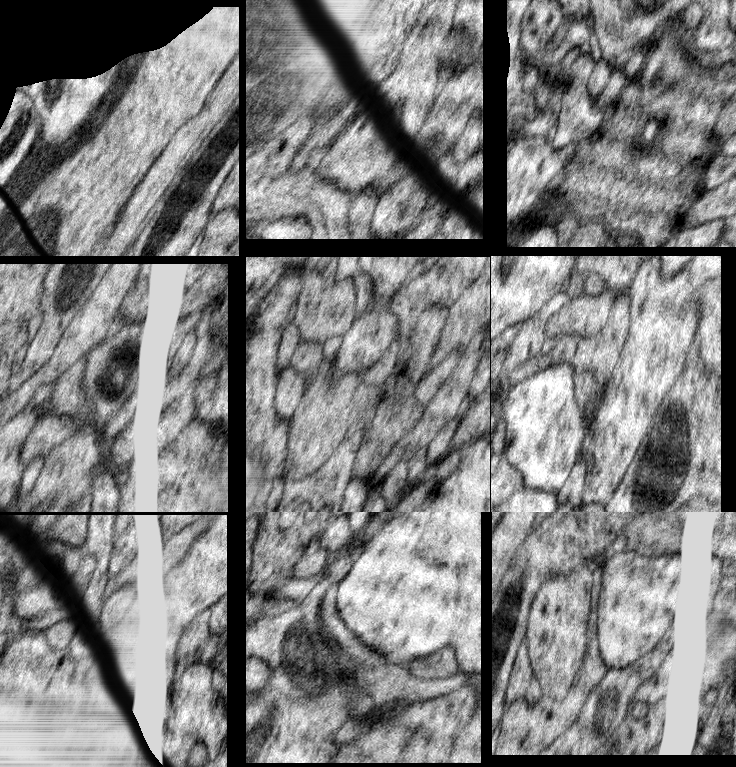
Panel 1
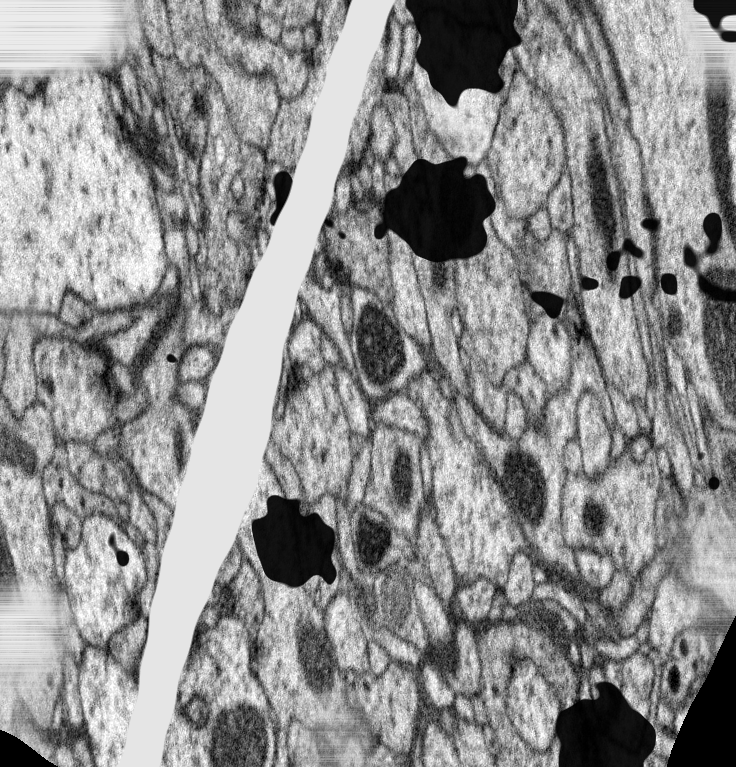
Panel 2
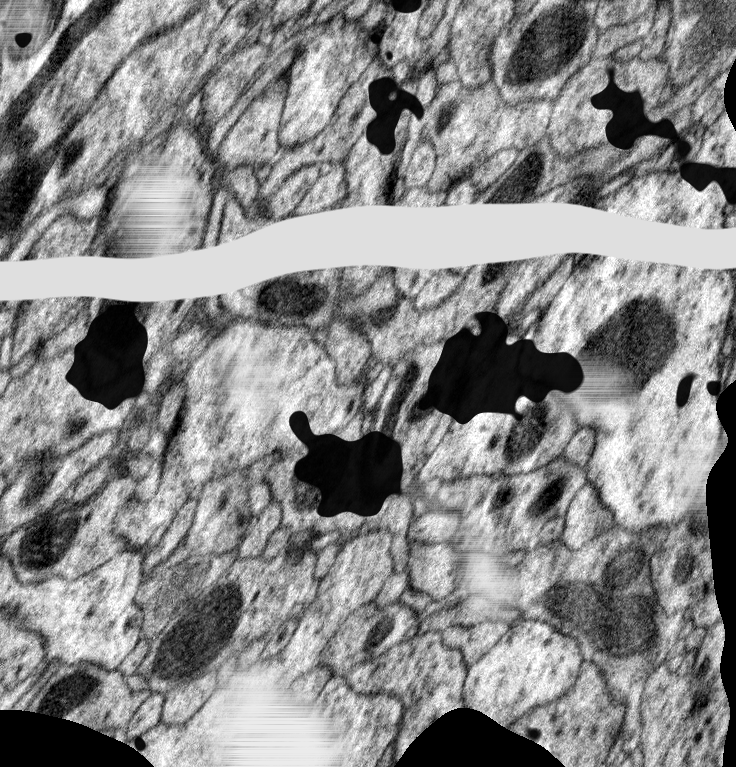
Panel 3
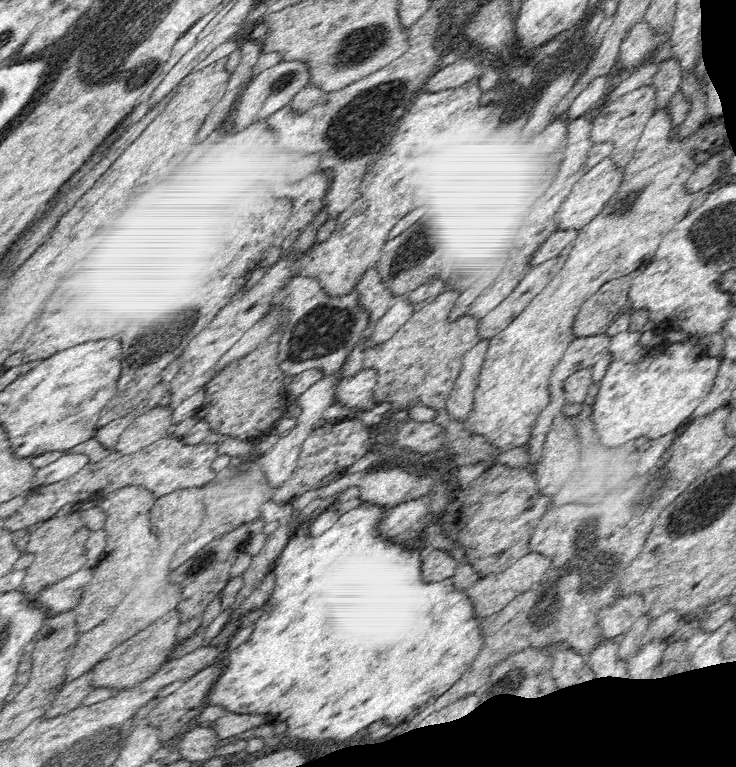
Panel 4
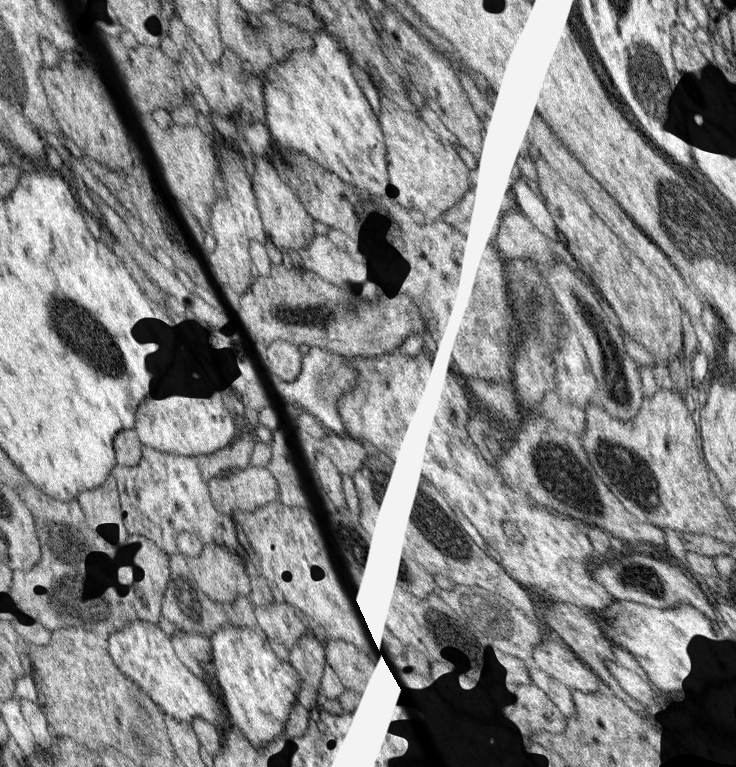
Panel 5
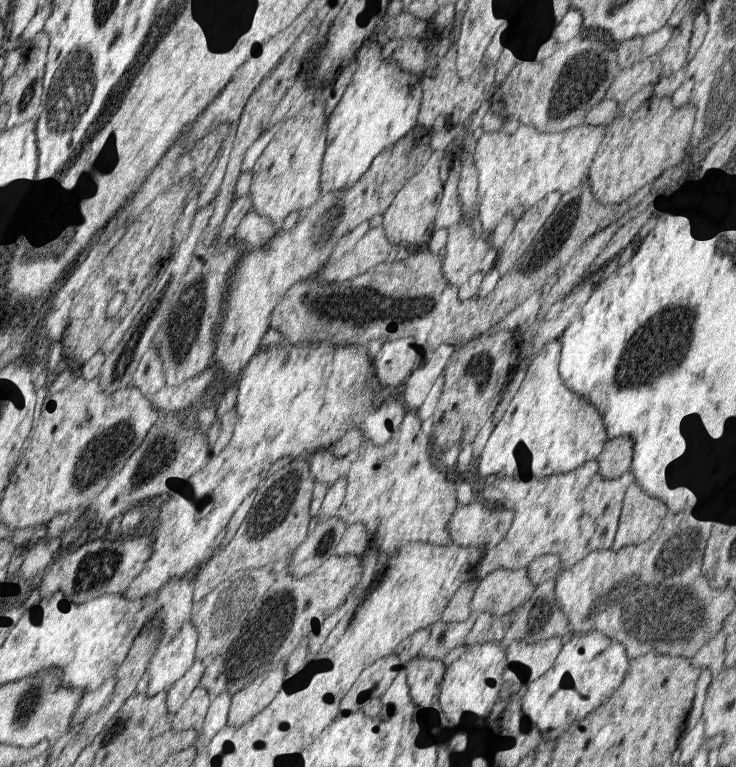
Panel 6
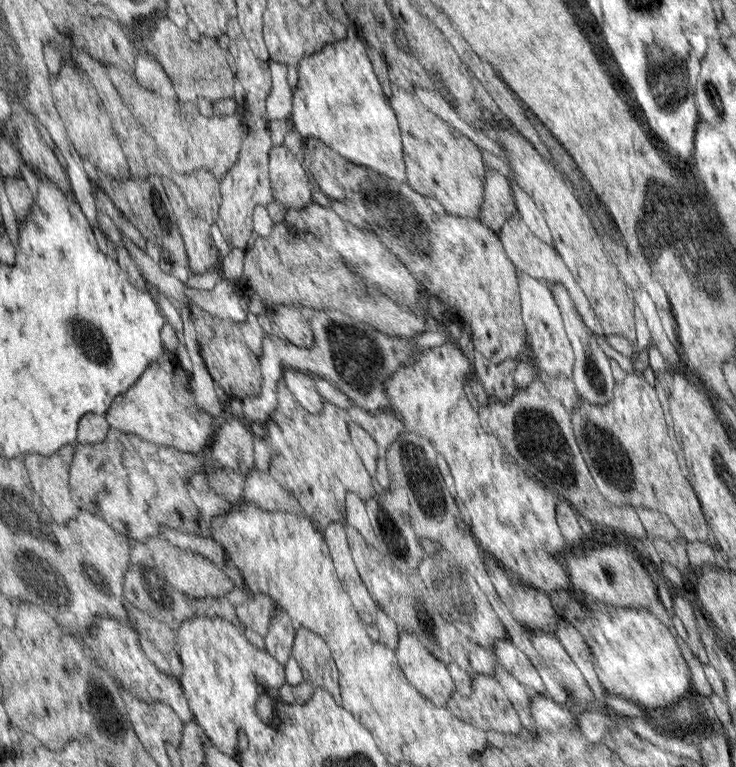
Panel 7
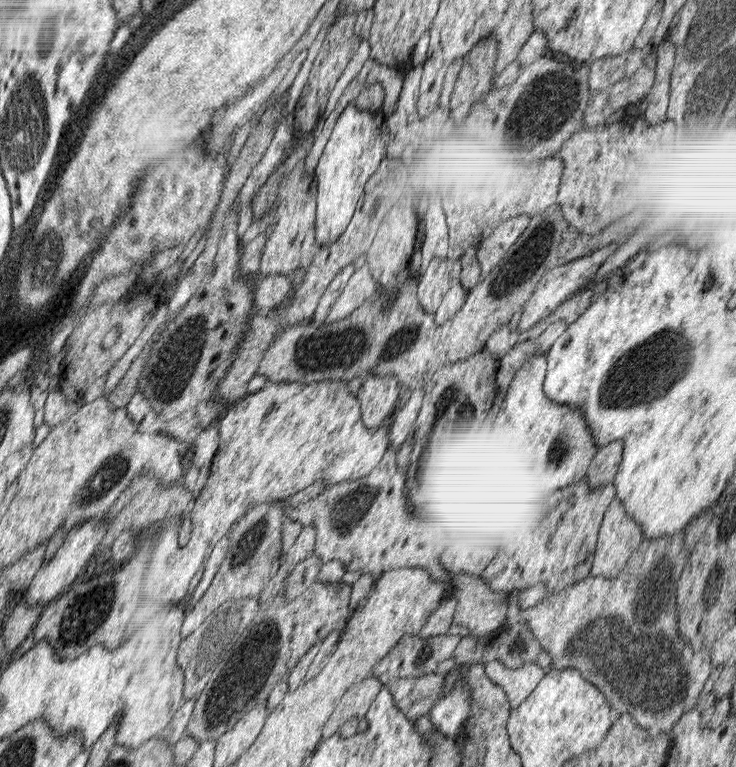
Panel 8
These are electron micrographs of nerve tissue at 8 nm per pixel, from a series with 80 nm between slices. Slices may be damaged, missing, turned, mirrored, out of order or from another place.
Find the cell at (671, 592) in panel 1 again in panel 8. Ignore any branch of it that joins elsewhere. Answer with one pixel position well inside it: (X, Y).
(357, 145)

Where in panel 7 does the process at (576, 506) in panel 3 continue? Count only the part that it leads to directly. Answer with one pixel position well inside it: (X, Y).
(50, 473)

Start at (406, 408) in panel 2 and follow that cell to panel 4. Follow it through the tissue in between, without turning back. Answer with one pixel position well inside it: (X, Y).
(375, 298)

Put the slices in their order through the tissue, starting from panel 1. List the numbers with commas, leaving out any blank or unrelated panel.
1, 2, 4, 7, 5, 6, 8, 3

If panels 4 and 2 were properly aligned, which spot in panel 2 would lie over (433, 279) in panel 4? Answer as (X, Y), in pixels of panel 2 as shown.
(372, 486)

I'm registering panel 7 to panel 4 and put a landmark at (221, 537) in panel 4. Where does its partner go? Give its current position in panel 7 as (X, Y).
(170, 230)

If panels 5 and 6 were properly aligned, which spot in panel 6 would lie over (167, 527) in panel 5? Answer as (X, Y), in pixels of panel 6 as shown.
(568, 544)

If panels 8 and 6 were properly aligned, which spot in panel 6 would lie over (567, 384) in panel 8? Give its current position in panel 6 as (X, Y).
(580, 366)

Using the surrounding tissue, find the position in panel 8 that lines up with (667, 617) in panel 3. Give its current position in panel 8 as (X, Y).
(693, 668)

